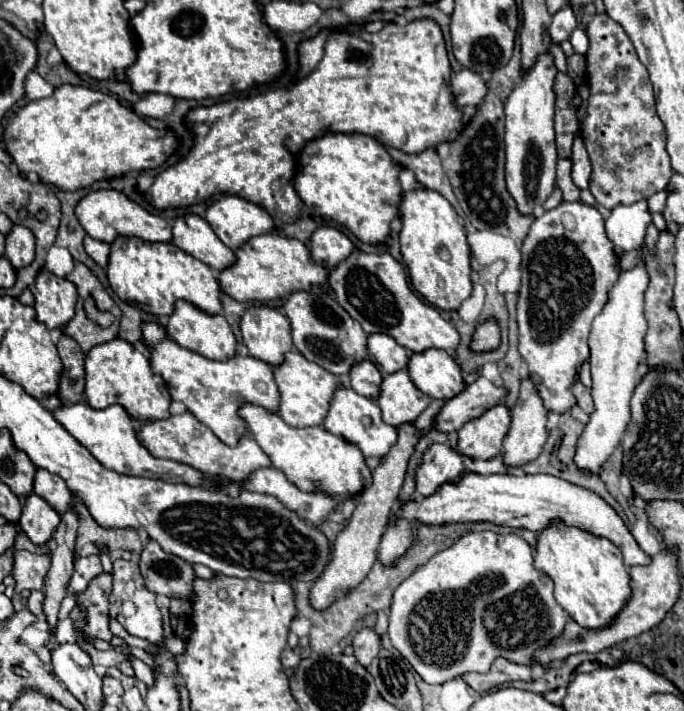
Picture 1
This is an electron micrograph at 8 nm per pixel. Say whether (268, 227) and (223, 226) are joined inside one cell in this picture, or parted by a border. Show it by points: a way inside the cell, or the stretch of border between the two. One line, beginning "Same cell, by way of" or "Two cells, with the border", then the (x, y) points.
Same cell, by way of (239, 213)

